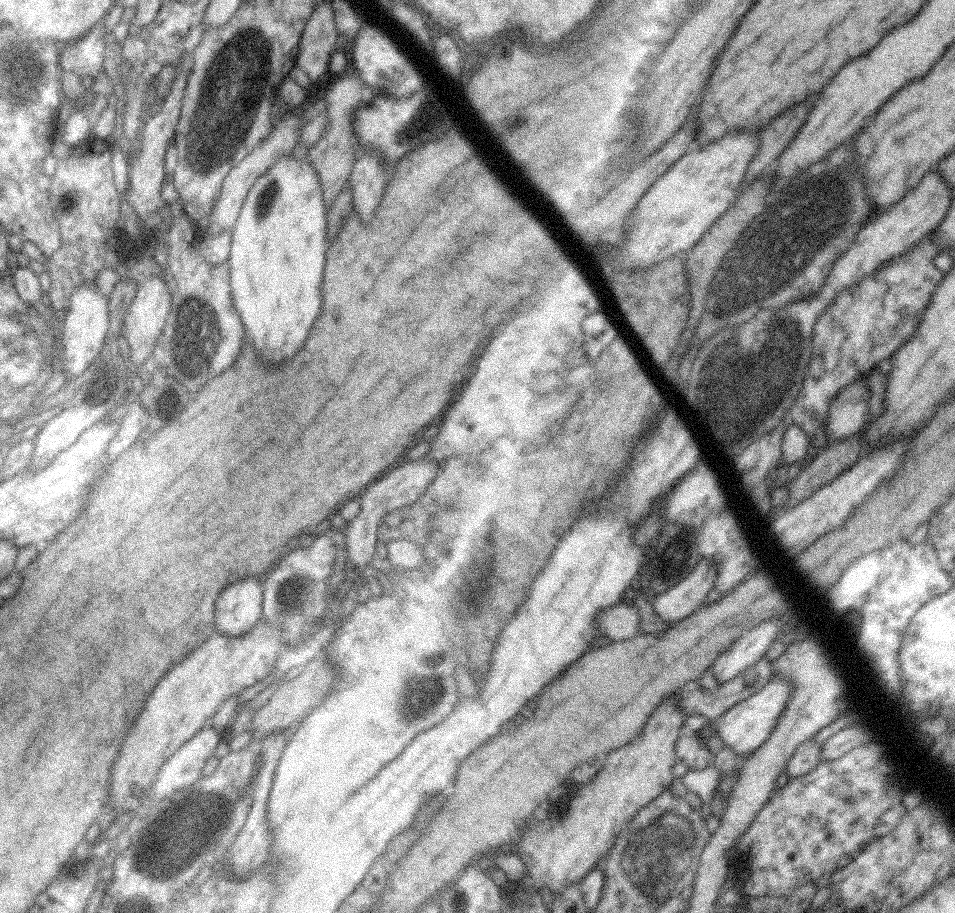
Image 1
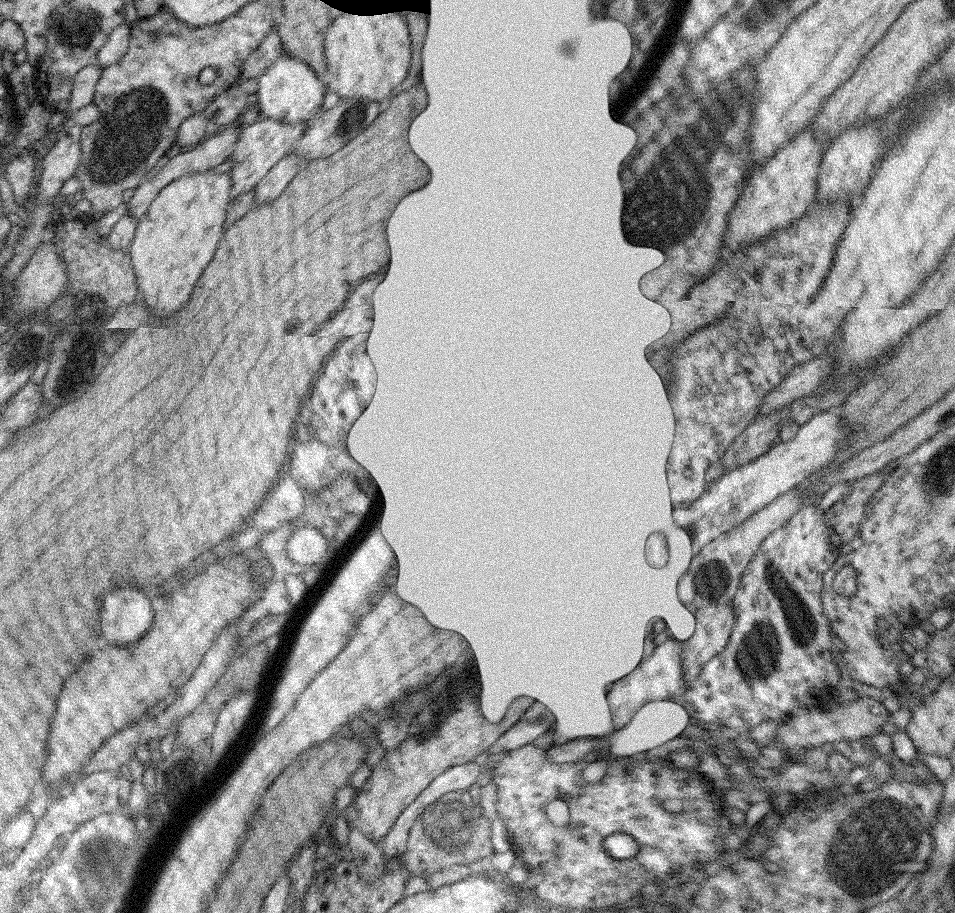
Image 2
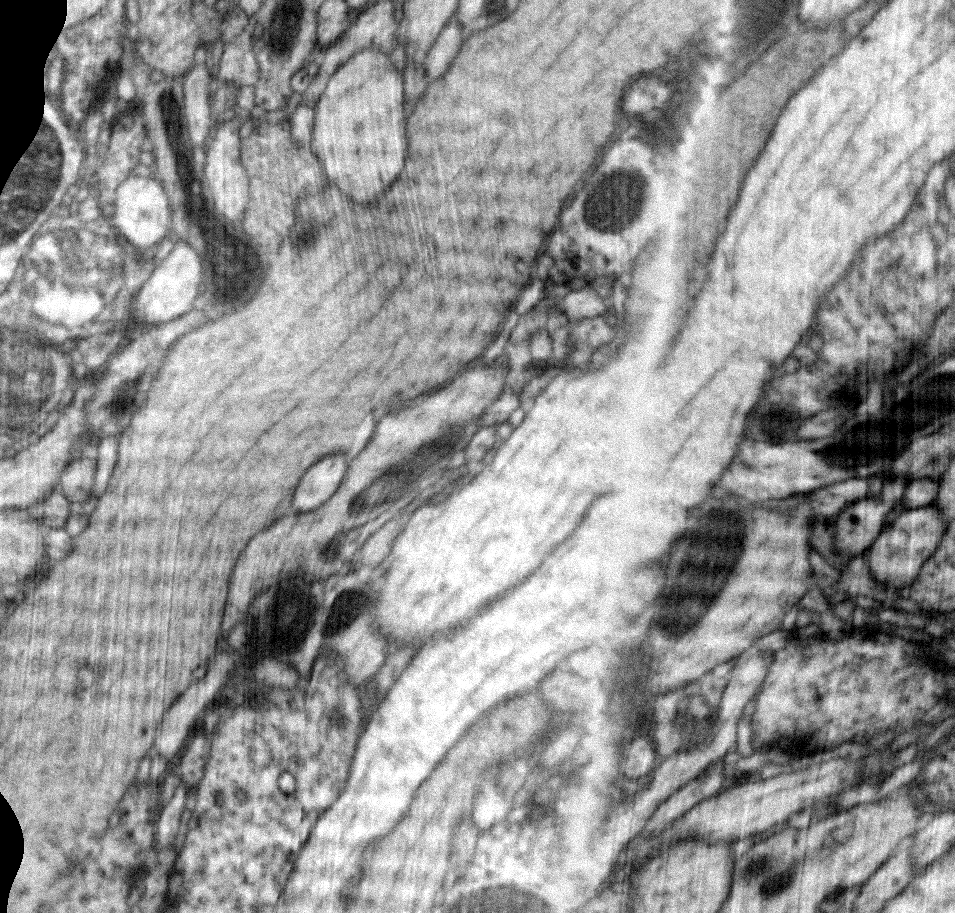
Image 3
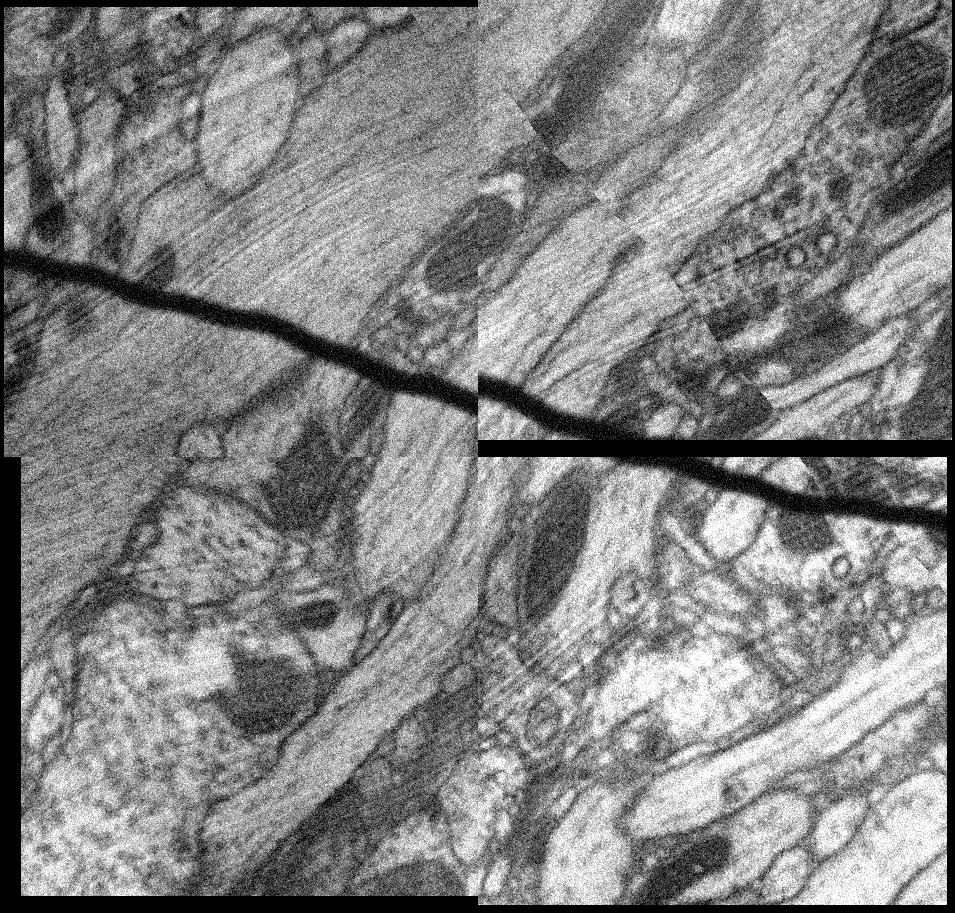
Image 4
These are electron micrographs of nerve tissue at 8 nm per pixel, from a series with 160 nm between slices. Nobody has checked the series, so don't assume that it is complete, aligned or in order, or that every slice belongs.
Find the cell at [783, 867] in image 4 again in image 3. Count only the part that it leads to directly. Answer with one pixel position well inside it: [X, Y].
[897, 873]

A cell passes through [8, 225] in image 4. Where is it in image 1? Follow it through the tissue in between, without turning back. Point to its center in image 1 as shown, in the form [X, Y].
[84, 332]

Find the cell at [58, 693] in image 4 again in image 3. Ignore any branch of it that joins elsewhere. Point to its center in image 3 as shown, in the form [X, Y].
[169, 819]

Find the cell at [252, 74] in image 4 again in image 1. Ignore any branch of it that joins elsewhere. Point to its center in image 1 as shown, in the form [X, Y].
[276, 253]

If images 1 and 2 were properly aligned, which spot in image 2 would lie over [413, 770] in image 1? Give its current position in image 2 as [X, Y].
[244, 799]

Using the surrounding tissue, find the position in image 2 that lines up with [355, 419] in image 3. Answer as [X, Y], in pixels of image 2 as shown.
[136, 523]

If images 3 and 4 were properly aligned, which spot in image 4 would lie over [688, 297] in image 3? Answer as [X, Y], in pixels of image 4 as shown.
[532, 331]

